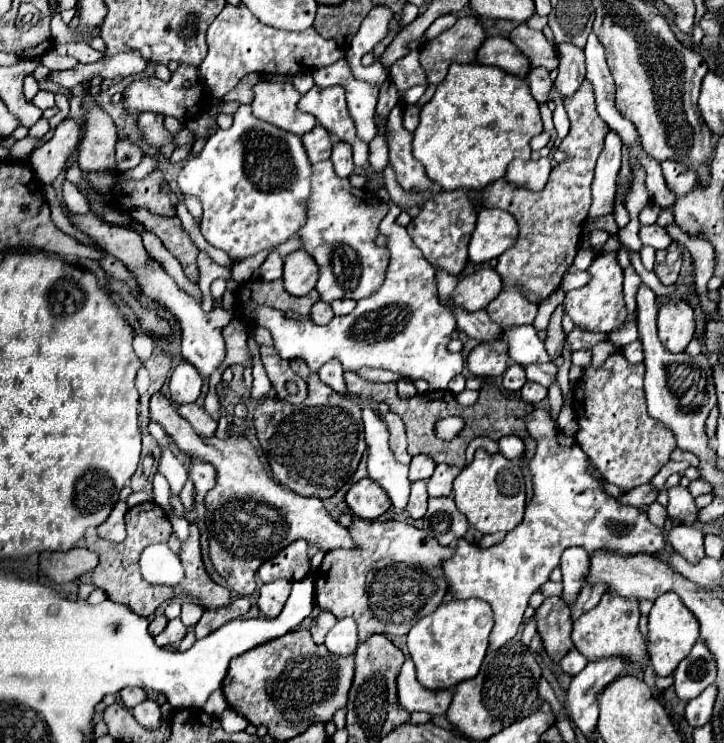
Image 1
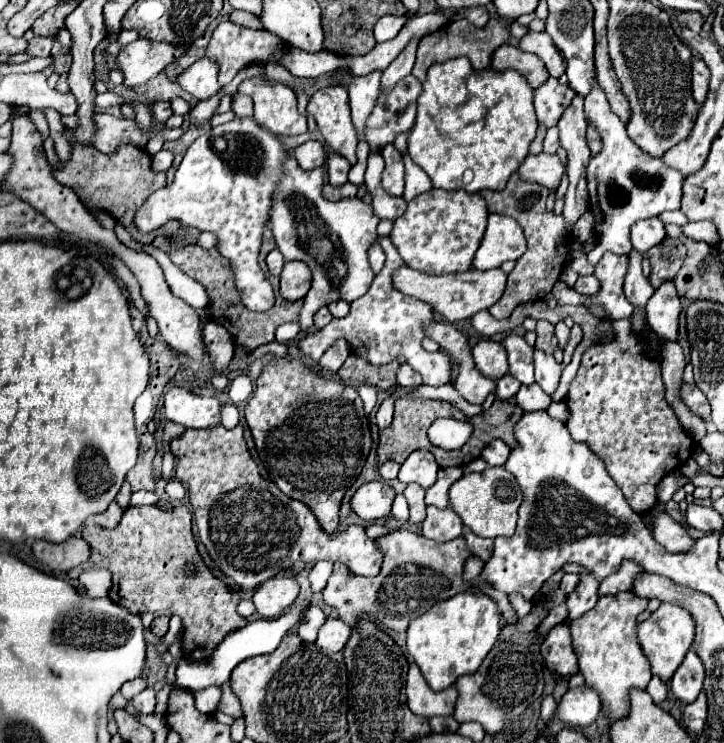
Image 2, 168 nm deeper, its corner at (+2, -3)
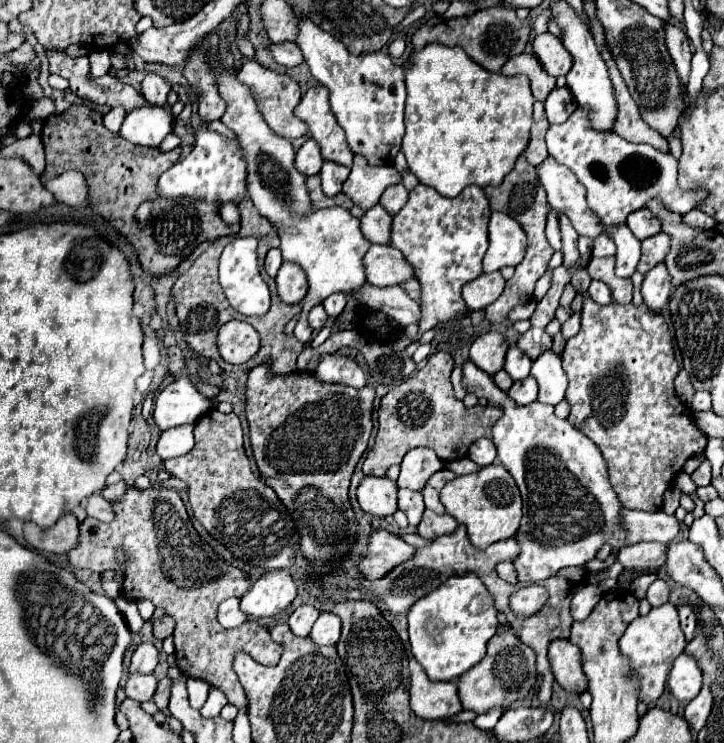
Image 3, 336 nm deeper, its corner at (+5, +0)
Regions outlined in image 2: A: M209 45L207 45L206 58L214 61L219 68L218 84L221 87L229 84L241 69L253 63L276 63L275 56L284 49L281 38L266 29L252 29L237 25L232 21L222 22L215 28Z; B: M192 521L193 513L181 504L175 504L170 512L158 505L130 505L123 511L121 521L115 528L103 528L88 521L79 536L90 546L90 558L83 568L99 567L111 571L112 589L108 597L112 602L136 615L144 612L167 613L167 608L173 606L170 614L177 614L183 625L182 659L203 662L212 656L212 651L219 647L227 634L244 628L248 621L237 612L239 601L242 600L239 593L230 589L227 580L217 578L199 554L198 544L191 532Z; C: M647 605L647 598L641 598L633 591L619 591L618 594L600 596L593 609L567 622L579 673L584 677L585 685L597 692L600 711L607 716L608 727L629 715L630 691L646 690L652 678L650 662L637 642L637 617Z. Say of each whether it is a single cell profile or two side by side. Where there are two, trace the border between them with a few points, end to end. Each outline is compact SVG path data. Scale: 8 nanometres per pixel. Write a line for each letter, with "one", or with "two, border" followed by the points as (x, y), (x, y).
A: one
B: one
C: one

